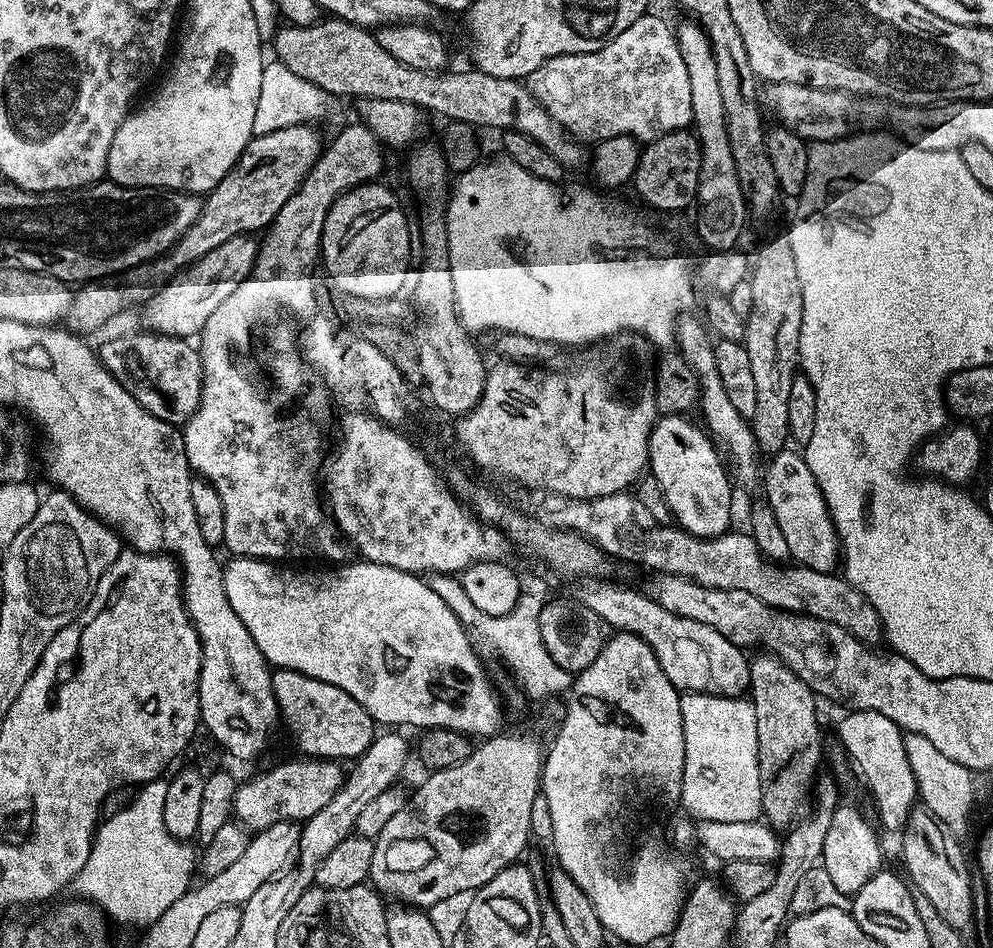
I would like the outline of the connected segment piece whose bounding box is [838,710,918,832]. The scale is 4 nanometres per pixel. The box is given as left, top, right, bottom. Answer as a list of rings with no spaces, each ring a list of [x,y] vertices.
[[[854,710],[846,715],[838,728],[839,743],[868,782],[881,822],[890,830],[901,831],[918,798],[914,772],[906,757],[905,735],[896,723],[878,711]]]

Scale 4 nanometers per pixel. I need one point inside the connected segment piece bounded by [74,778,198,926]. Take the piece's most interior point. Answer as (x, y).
(133, 857)

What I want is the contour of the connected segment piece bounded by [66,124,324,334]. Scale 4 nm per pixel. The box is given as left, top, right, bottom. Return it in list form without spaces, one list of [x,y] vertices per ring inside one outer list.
[[[295,124],[294,126],[283,127],[282,130],[271,131],[270,134],[253,136],[247,144],[246,149],[239,155],[238,162],[229,170],[225,178],[218,186],[207,193],[199,217],[195,220],[194,226],[190,228],[175,244],[175,246],[159,257],[158,260],[148,261],[139,266],[129,269],[128,278],[134,284],[112,284],[116,282],[88,282],[75,289],[72,297],[72,305],[68,307],[66,324],[71,331],[77,334],[89,334],[96,332],[103,324],[108,324],[123,308],[128,308],[136,299],[139,301],[140,288],[136,284],[152,284],[151,286],[167,283],[172,277],[179,275],[185,268],[191,265],[204,254],[210,253],[215,247],[220,246],[229,238],[240,235],[251,235],[267,229],[277,216],[278,210],[282,208],[300,187],[305,175],[313,168],[314,162],[323,151],[324,142],[320,140],[315,127],[309,124]]]

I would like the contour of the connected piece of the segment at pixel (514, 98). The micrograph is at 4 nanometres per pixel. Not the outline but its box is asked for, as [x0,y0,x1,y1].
[274,18,585,170]

